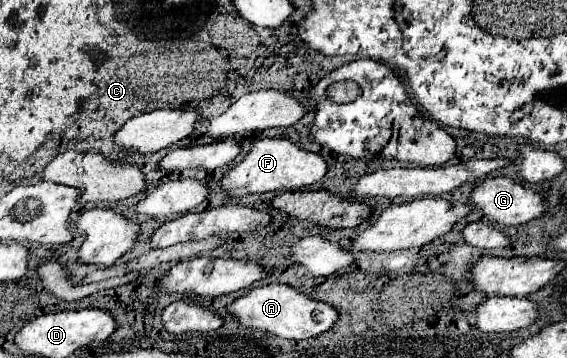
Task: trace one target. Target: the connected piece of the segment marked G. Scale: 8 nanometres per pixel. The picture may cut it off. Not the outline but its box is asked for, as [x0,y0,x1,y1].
[469,176,547,226]

